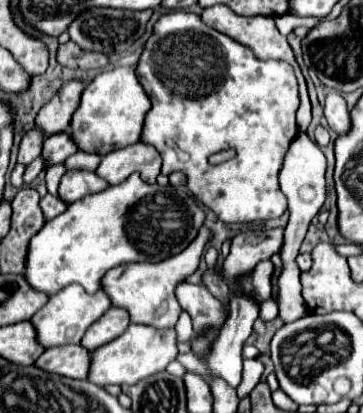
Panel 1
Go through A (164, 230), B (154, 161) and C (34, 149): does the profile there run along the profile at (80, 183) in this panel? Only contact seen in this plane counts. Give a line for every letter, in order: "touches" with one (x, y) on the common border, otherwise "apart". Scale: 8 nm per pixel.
A: touches (88, 195)
B: touches (102, 177)
C: apart

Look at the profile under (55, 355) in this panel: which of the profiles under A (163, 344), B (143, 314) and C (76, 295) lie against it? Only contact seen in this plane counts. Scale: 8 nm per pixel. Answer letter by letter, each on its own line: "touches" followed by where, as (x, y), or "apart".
A: touches (90, 365)
B: apart
C: touches (61, 345)

